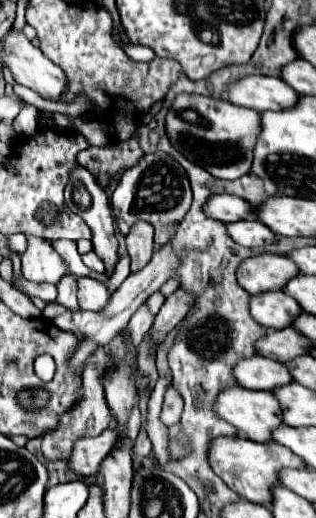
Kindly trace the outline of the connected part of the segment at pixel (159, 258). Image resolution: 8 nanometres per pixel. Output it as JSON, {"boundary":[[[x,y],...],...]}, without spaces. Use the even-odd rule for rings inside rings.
{"boundary":[[[165,244],[159,252],[153,254],[153,260],[151,260],[141,272],[131,274],[131,276],[119,286],[119,290],[113,292],[111,304],[107,304],[107,308],[105,308],[103,312],[83,312],[83,310],[71,312],[71,310],[63,308],[61,304],[47,304],[47,306],[43,308],[43,316],[45,316],[45,318],[51,318],[61,330],[69,330],[69,332],[73,332],[73,334],[79,336],[79,338],[87,338],[85,344],[83,344],[83,346],[79,348],[79,352],[75,354],[73,366],[79,366],[79,364],[89,356],[89,352],[91,352],[97,344],[109,344],[113,338],[117,338],[117,336],[121,334],[121,330],[129,324],[129,320],[131,320],[131,316],[135,314],[135,310],[143,304],[143,300],[147,300],[155,290],[159,290],[159,288],[173,276],[175,268],[179,268],[179,264],[181,264],[181,260],[179,260],[177,254],[171,250],[171,244]]]}

